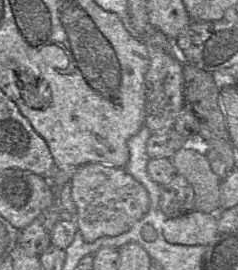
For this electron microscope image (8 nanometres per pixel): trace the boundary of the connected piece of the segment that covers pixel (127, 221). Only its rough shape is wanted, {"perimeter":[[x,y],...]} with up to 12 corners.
{"perimeter":[[124,168],[76,169],[75,223],[86,242],[128,231],[149,209]]}

